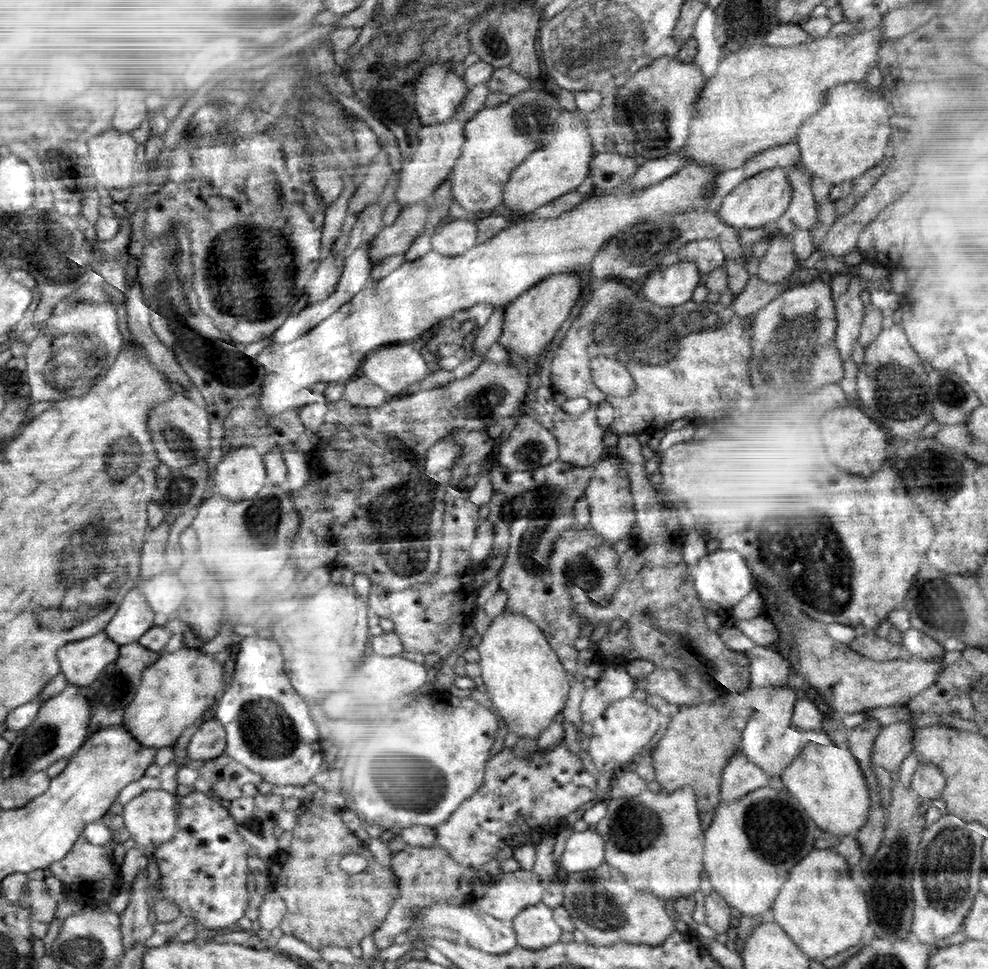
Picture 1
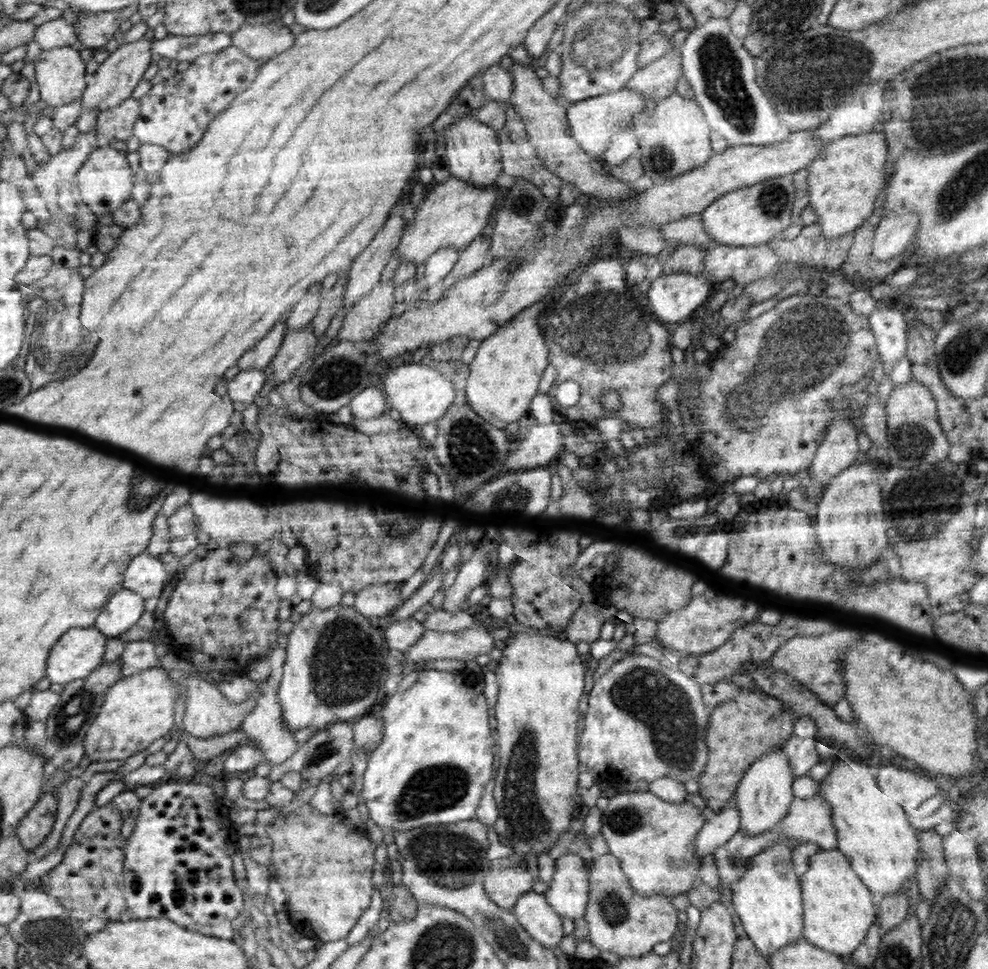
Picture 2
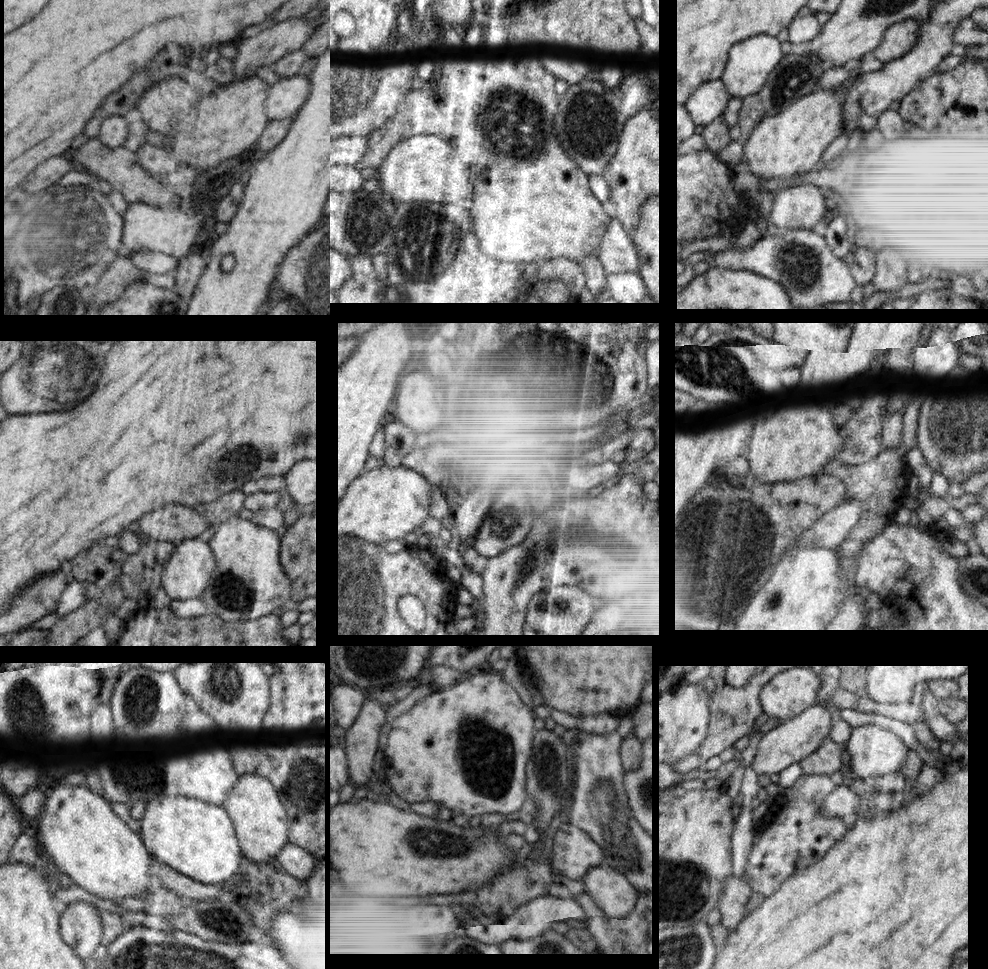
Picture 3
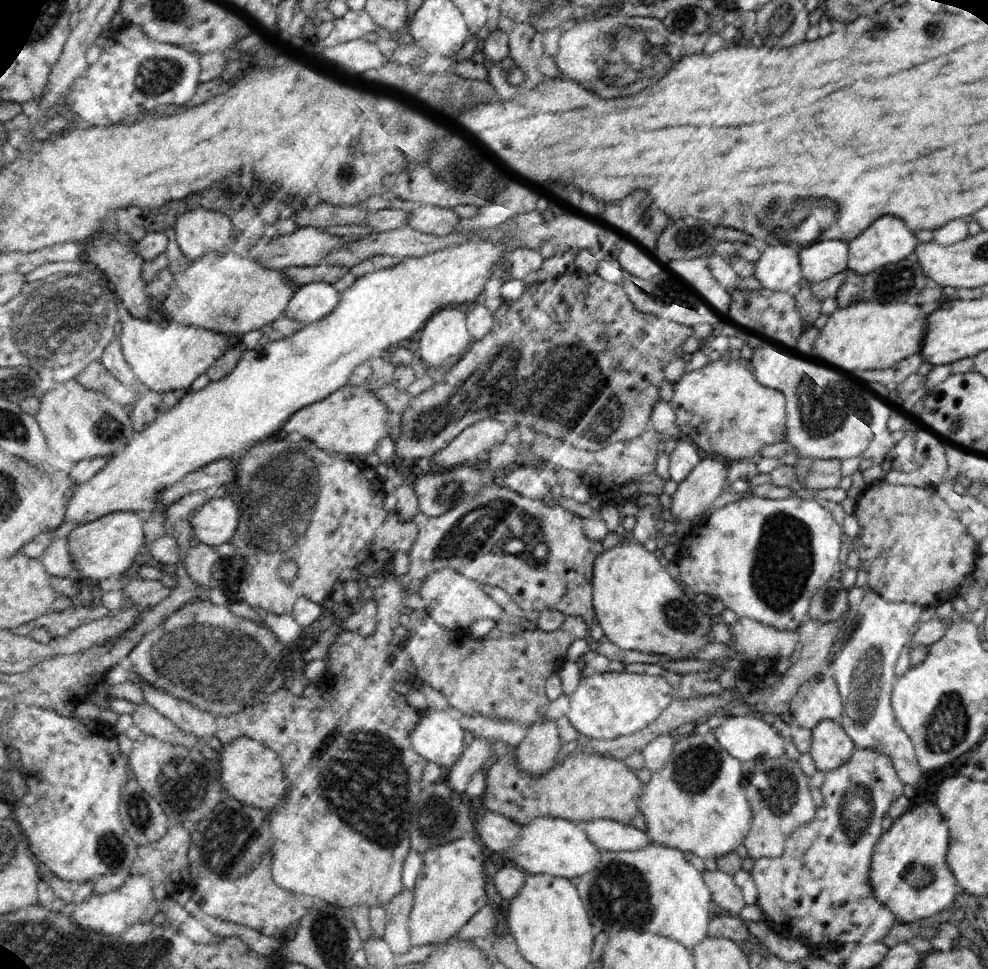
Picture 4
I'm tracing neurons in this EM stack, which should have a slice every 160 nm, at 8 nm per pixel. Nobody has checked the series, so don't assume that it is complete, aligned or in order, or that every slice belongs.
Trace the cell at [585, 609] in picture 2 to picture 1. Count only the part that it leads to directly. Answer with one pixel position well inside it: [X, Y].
[658, 615]

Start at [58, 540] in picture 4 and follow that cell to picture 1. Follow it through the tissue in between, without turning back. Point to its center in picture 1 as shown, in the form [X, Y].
[802, 210]

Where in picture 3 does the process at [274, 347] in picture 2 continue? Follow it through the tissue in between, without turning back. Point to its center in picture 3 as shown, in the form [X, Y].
[41, 598]

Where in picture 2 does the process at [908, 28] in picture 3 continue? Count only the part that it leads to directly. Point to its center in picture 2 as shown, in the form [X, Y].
[39, 823]

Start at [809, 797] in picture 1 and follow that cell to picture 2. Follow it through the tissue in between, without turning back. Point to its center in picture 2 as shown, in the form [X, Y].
[872, 831]

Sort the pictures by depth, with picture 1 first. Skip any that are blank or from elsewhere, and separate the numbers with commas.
1, 4, 3, 2

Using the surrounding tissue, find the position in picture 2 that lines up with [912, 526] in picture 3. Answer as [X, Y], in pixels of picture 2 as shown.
[907, 298]

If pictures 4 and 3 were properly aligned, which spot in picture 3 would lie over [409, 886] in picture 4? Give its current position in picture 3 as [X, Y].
[600, 195]

